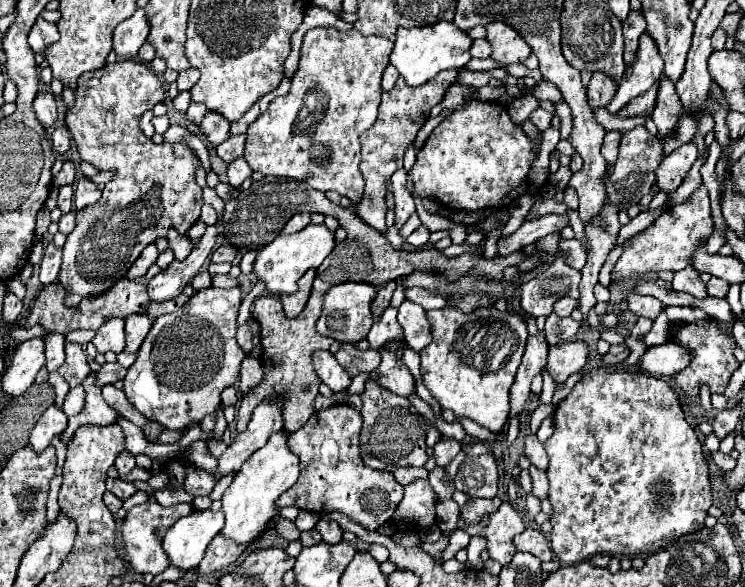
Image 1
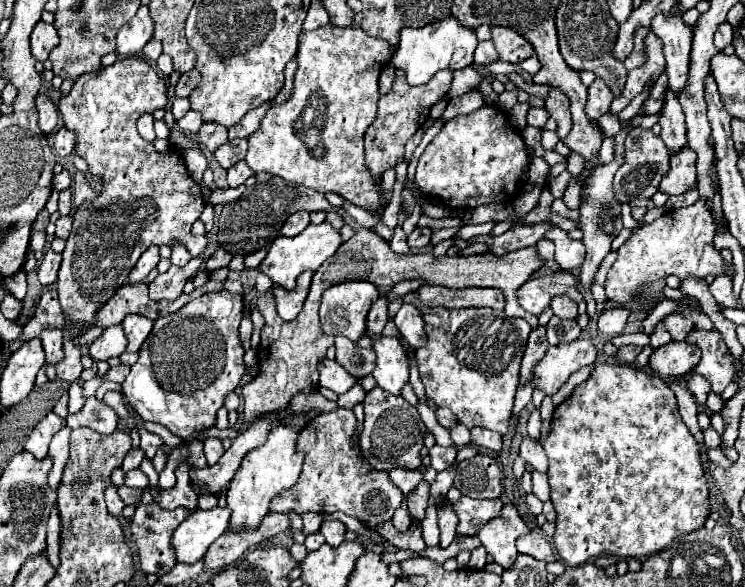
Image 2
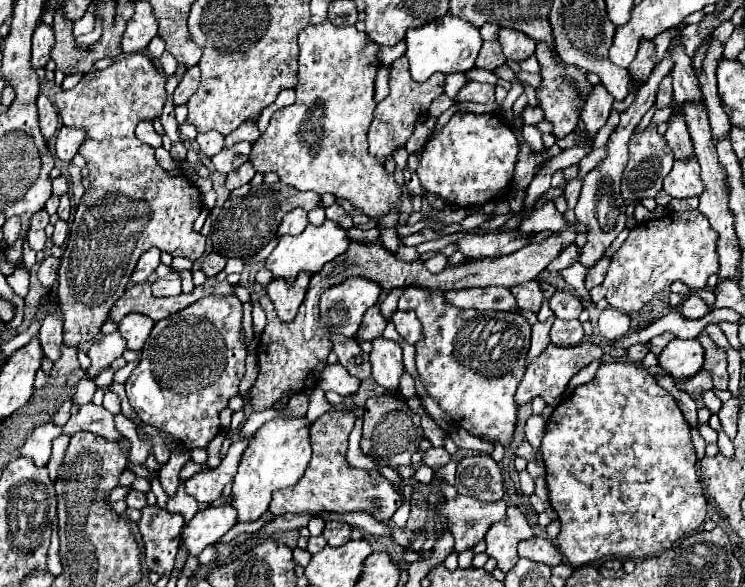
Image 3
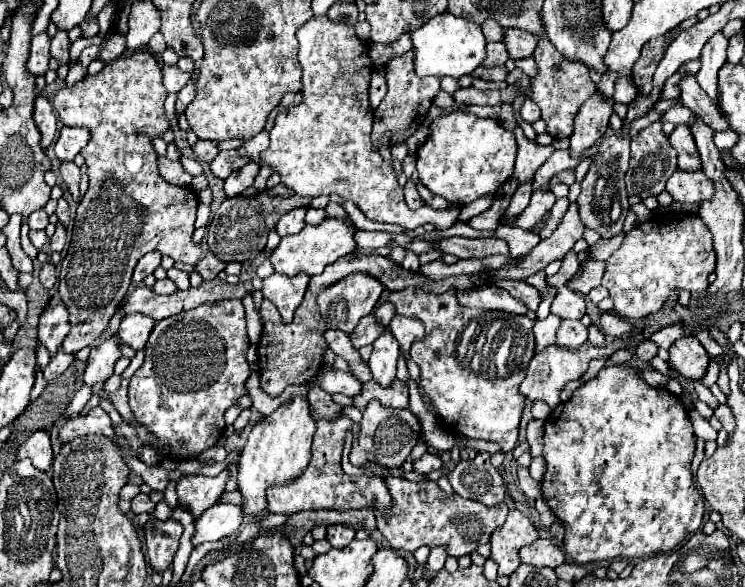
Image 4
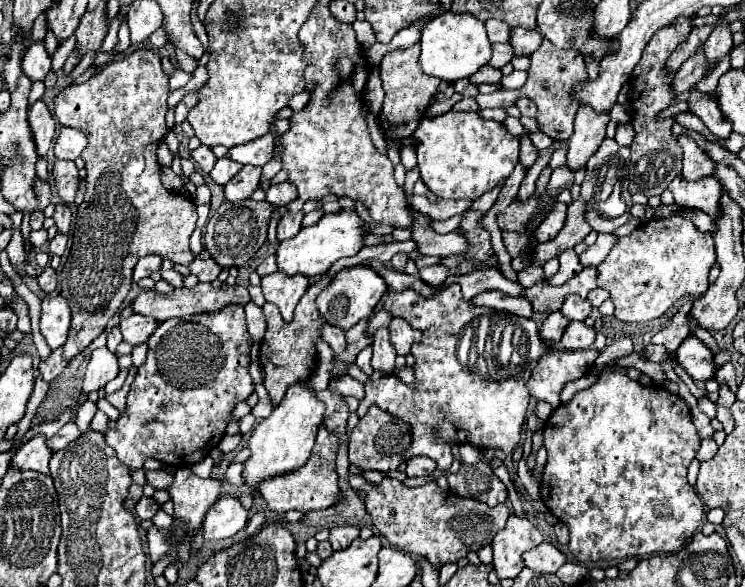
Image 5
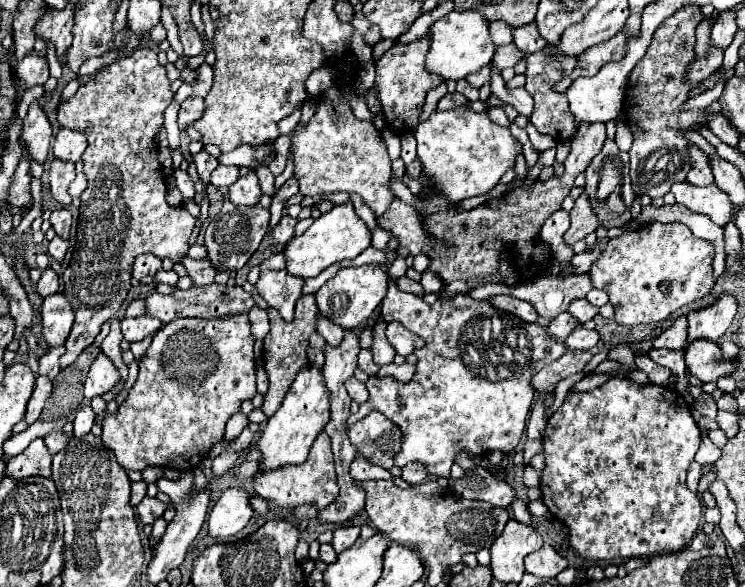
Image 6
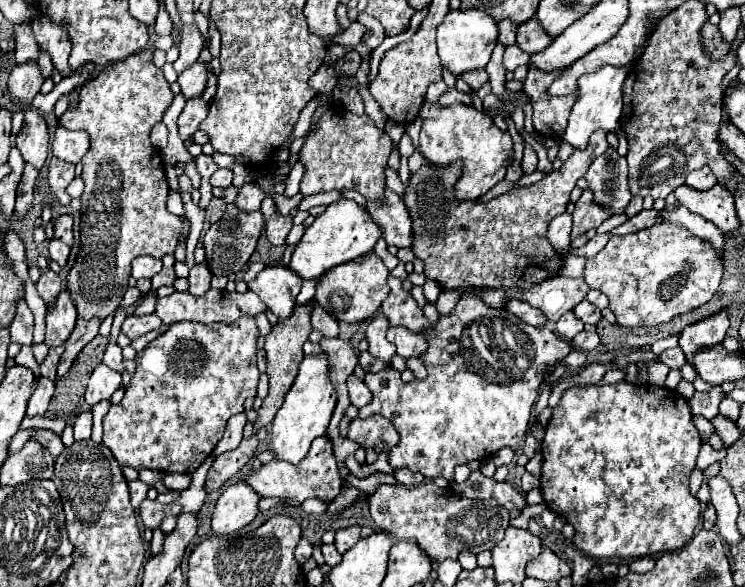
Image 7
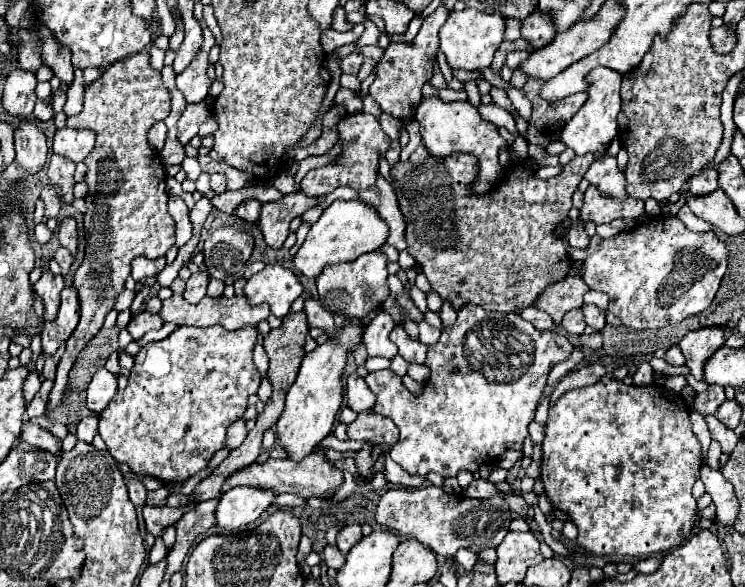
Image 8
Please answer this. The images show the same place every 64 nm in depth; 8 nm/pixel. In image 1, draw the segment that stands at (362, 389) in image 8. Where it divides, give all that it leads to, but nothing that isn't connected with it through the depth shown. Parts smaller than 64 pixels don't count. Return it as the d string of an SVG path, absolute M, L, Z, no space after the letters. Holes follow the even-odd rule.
M316 350L312 360L314 360L314 368L316 368L316 374L320 376L320 380L326 386L330 386L334 392L350 386L350 382L352 382L350 376L342 370L342 366L336 362L336 358L330 350Z

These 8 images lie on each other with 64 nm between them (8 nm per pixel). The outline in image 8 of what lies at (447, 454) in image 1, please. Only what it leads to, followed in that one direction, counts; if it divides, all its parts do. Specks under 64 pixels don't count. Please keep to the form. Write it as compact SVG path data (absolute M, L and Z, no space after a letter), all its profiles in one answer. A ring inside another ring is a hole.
M386 454L386 470L384 470L384 474L386 474L388 482L400 484L400 486L406 486L406 488L420 488L424 484L424 478L408 474L404 468L396 466L388 454Z

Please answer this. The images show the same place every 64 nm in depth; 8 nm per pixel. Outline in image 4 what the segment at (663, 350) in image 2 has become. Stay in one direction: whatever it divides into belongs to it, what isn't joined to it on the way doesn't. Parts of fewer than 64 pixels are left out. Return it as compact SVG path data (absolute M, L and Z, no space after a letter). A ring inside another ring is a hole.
M696 336L678 338L670 346L668 354L670 354L670 360L668 360L670 370L674 370L680 376L690 378L690 380L700 380L710 362L708 352L704 350L704 346L698 342Z

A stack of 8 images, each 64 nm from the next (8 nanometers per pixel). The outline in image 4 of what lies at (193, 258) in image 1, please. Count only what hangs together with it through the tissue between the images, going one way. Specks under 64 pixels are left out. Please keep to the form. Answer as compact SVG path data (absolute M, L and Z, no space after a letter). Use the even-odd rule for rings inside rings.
M164 278L164 280L156 280L156 284L154 284L152 290L154 290L156 294L174 294L174 292L178 292L178 286L176 286L172 280Z

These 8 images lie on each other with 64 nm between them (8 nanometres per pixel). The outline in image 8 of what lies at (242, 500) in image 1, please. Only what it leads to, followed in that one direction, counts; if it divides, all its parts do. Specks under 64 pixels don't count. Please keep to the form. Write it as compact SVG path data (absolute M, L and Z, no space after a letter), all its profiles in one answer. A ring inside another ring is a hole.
M350 320L330 342L318 346L310 354L304 356L300 372L290 386L286 394L286 406L276 422L276 438L278 444L288 452L290 460L302 460L308 456L316 444L320 444L326 434L332 430L332 424L336 420L336 414L342 406L344 398L344 384L342 384L342 372L348 360L348 350L360 342L362 326L366 320Z

